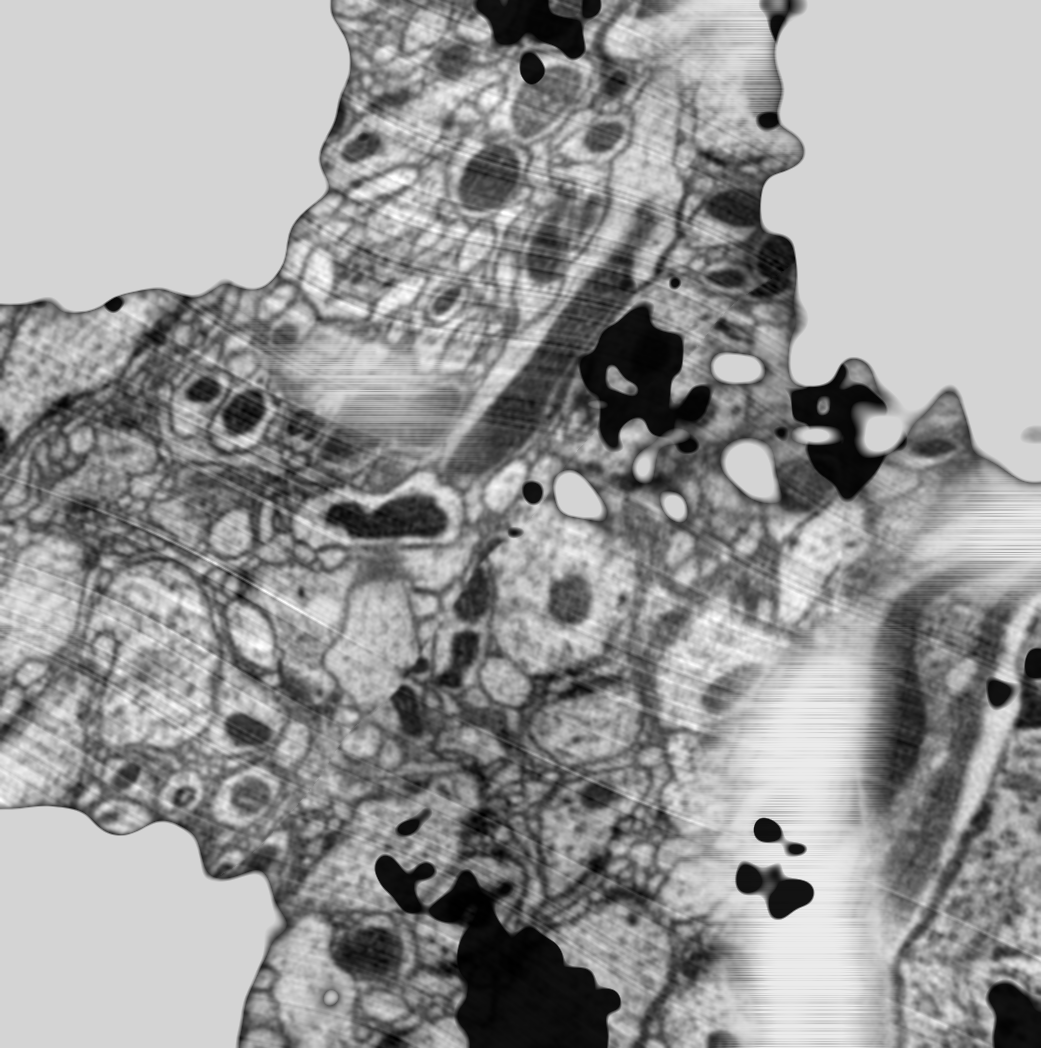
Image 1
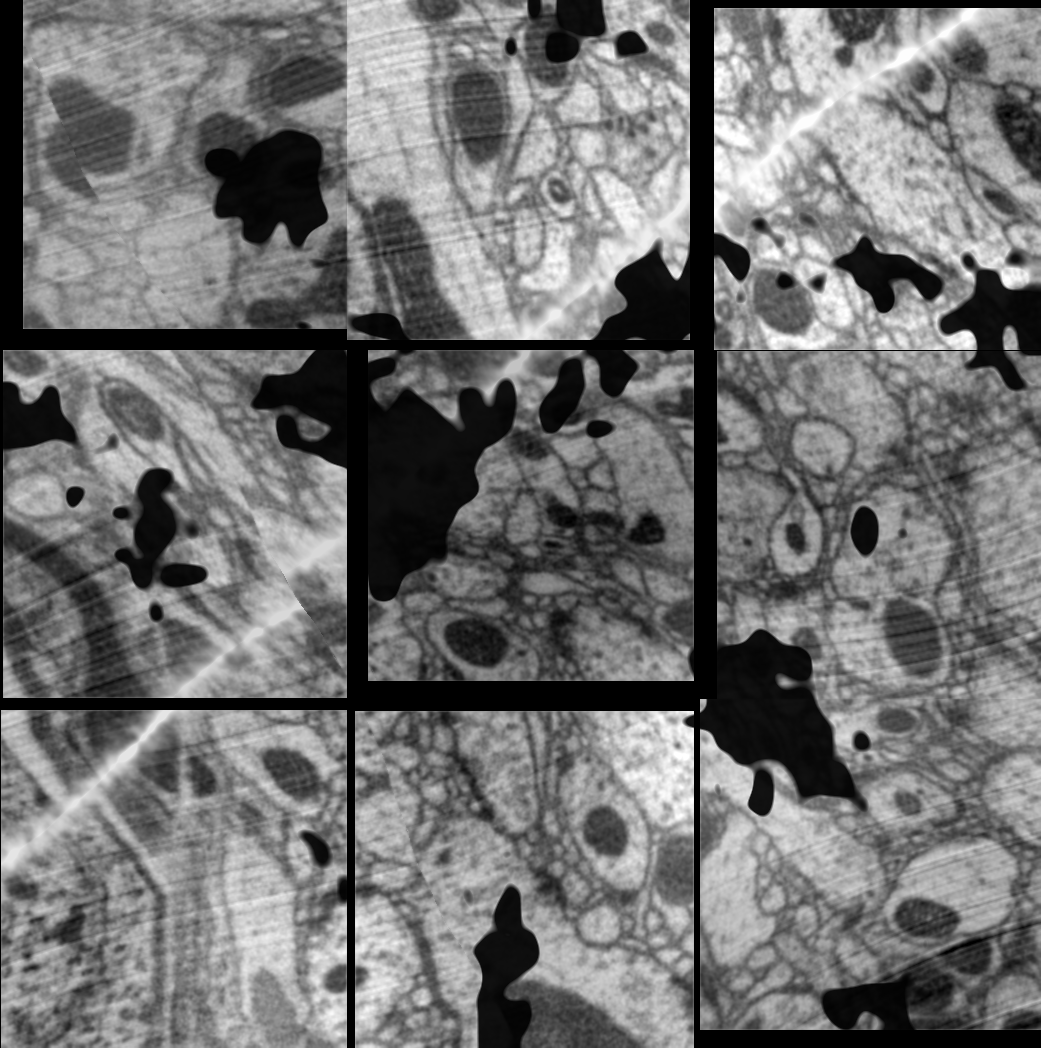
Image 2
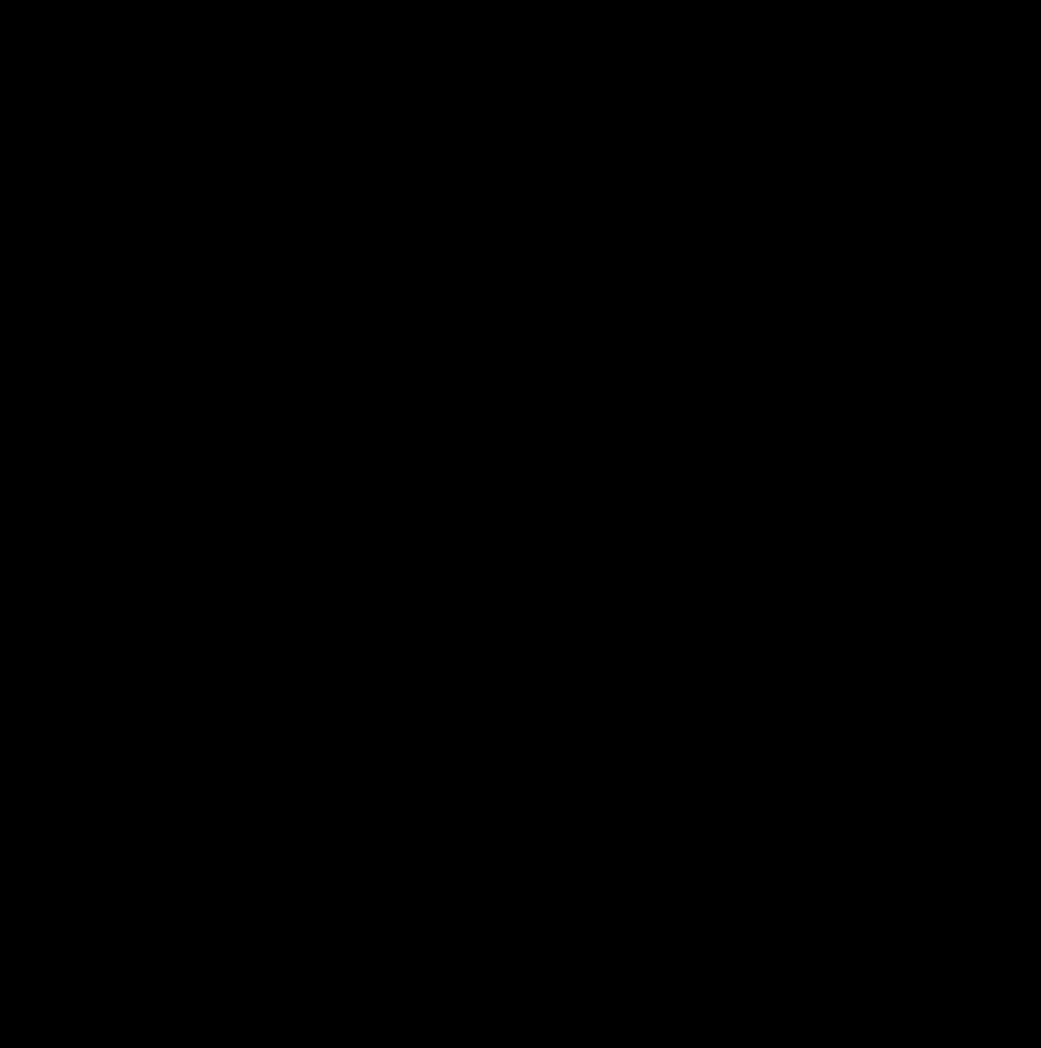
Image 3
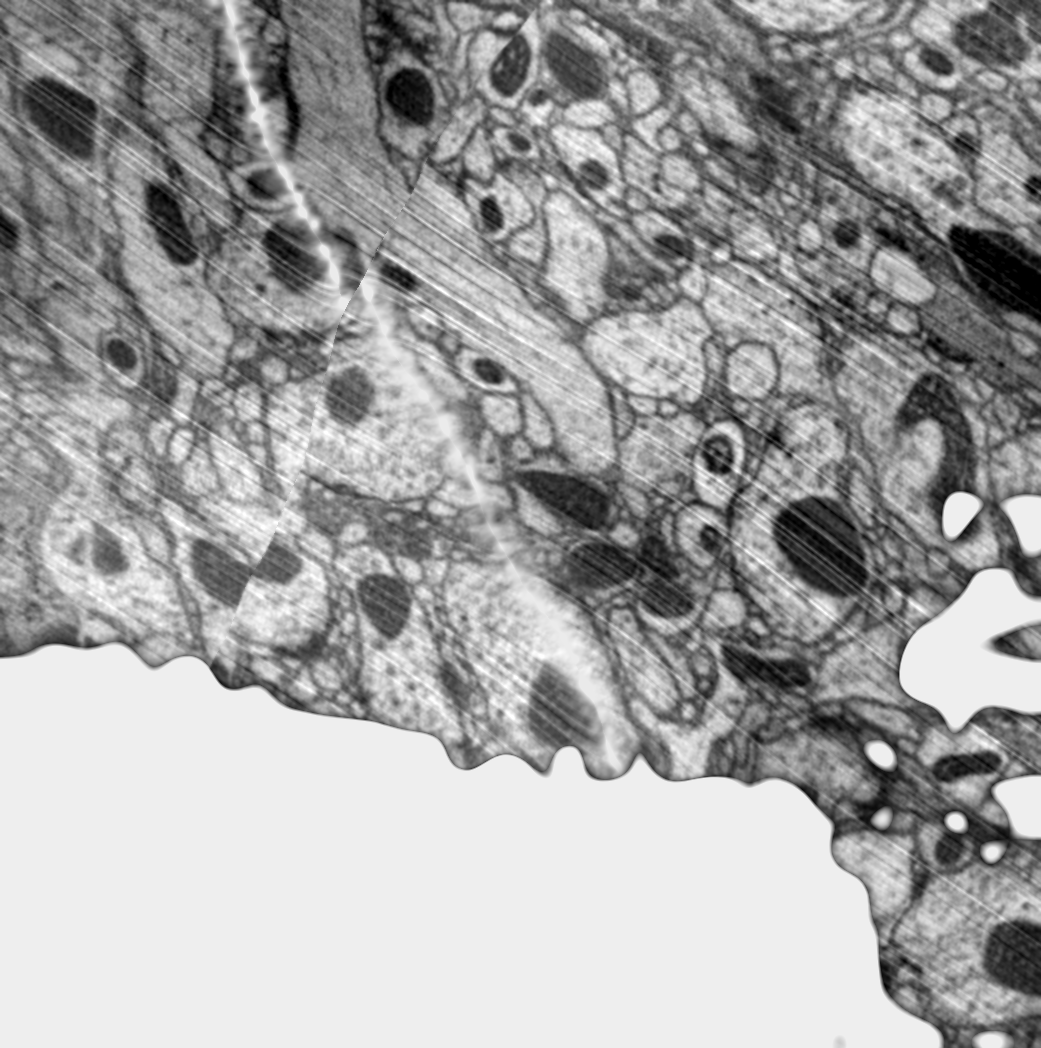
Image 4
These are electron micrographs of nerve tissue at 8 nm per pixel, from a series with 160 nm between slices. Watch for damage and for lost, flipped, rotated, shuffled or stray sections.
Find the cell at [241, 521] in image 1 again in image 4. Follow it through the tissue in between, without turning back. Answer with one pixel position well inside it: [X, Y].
[753, 371]

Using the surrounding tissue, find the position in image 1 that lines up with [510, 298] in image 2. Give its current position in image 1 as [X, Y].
[467, 382]

